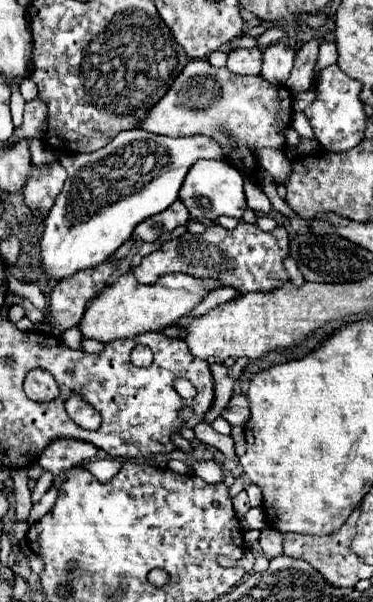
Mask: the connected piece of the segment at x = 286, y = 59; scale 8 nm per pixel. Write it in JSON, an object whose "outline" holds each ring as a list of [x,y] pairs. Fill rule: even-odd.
{"outline":[[[274,43],[266,47],[260,75],[274,85],[284,85],[292,71],[294,57],[296,57],[296,51],[284,43]]]}

